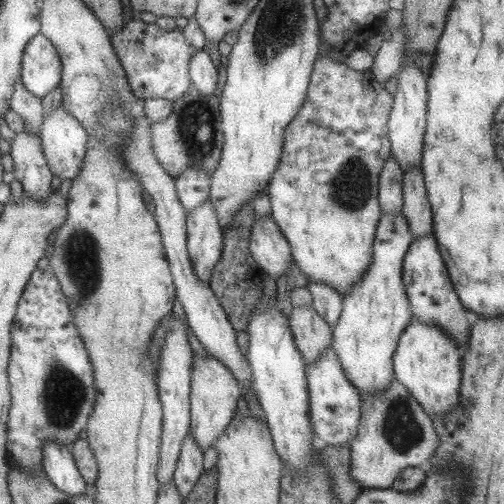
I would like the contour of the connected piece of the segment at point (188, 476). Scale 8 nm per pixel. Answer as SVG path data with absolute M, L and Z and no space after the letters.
M189 434L182 442L173 482L182 500L192 492L204 471L204 449Z

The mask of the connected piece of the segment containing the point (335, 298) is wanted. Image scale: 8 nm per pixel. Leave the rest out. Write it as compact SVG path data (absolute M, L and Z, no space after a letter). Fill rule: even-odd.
M310 282L307 288L313 296L311 306L325 322L334 328L343 311L343 295L321 282Z

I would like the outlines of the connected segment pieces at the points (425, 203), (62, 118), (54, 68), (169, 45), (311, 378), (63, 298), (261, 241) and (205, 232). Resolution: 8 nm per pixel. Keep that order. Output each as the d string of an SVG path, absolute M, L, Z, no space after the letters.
M421 166L403 173L403 209L400 213L405 216L414 239L433 232L434 213Z
M60 106L60 109L47 112L42 137L54 174L73 182L85 164L90 139L87 129L70 109Z
M44 34L29 43L23 65L23 81L34 96L44 99L61 86L65 64L58 46Z
M136 17L111 36L130 88L138 99L145 102L147 99L162 98L174 102L189 91L192 85L189 64L198 50L186 42L181 29L166 32L157 23L146 23Z
M333 343L316 362L309 364L306 374L309 415L317 441L326 447L343 447L358 434L361 421L361 397L357 387L353 385L349 376L346 376L345 370L334 352Z
M38 269L30 281L29 287L26 289L25 295L21 300L21 307L19 308L17 319L13 324L13 362L9 366L9 373L11 376L11 384L13 389L13 407L11 410L11 421L9 422L9 449L11 455L11 463L18 465L18 467L28 468L30 473L38 473L38 471L45 470L46 461L46 447L48 444L62 443L62 445L72 446L76 438L80 436L80 432L88 427L90 415L97 402L97 381L96 373L93 368L93 361L90 360L89 349L86 348L83 338L78 332L77 326L74 324L74 313L71 307L69 298L64 292L63 284L59 276L53 271L44 271Z
M271 214L255 221L249 250L261 270L276 280L289 271L293 261L290 244Z
M209 198L187 215L188 256L194 274L202 282L210 282L213 268L223 252L223 231Z

